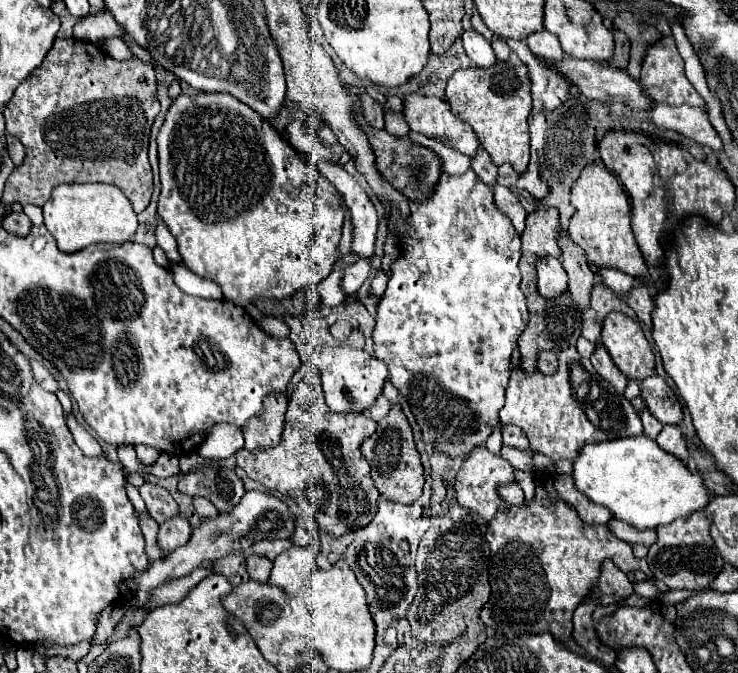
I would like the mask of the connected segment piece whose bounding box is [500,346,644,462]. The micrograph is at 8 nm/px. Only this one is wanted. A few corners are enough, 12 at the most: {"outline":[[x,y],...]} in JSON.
{"outline":[[574,346],[558,372],[514,368],[502,424],[534,452],[640,436],[634,406]]}

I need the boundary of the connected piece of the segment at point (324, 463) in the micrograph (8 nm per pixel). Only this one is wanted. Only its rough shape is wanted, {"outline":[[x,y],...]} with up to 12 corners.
{"outline":[[314,368],[276,448],[242,448],[252,480],[338,538],[374,518],[360,452],[376,430],[326,412]]}

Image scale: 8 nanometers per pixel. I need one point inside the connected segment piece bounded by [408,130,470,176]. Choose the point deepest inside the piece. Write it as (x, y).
(455, 163)

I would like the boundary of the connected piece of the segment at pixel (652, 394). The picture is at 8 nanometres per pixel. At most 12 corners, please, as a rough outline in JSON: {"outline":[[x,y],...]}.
{"outline":[[660,376],[642,382],[642,400],[662,424],[678,424],[682,406]]}

